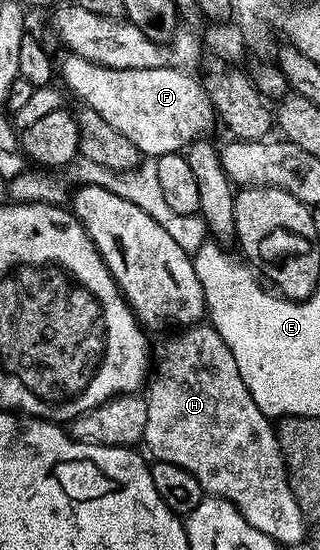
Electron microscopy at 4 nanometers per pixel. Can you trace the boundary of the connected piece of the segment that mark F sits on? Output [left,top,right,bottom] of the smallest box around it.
[60,55,216,159]

